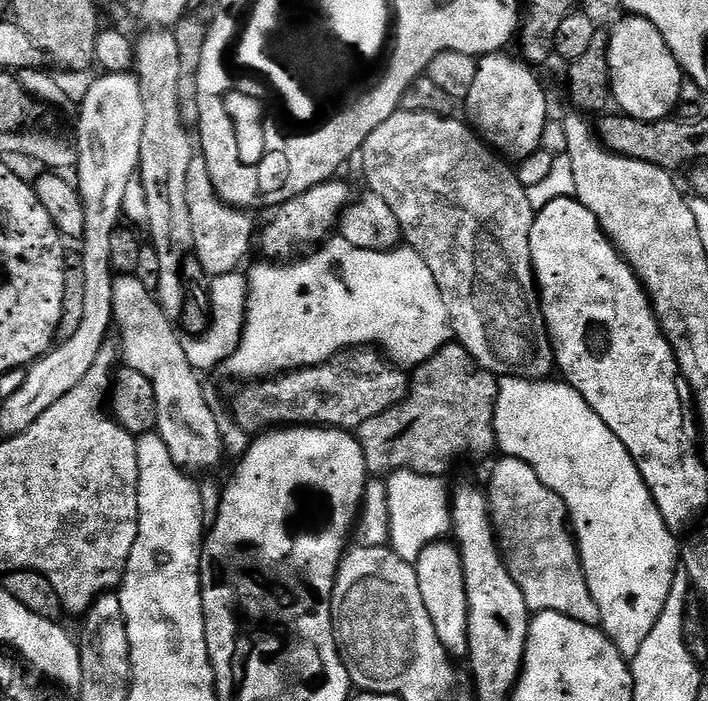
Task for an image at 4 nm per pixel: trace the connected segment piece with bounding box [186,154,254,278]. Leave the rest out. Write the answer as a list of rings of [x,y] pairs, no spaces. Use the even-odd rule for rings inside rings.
[[[193,155],[190,162],[190,171],[186,173],[186,200],[190,202],[190,222],[194,222],[194,259],[209,278],[237,271],[248,251],[254,248],[252,220],[248,217],[251,215],[245,209],[233,208],[220,199],[203,155]]]

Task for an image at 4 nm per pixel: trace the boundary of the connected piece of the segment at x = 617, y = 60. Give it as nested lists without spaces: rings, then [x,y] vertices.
[[[621,15],[608,38],[608,65],[612,83],[611,99],[619,111],[635,120],[666,120],[673,115],[676,103],[684,92],[686,77],[678,66],[670,46],[641,16]]]

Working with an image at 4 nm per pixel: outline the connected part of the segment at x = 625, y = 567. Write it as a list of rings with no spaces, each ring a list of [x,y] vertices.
[[[521,376],[507,377],[508,401],[505,404],[504,401],[497,403],[494,410],[494,418],[492,419],[494,430],[496,431],[496,447],[504,456],[513,456],[529,464],[534,470],[534,474],[538,474],[538,478],[542,478],[542,482],[546,486],[550,486],[550,490],[554,490],[554,494],[558,494],[563,498],[564,505],[568,511],[570,527],[574,533],[576,549],[580,555],[580,565],[586,576],[586,586],[590,586],[590,594],[594,597],[594,602],[598,606],[598,614],[600,615],[599,627],[605,636],[611,638],[612,645],[625,658],[631,658],[636,655],[639,646],[645,641],[646,636],[650,634],[650,630],[653,630],[654,624],[658,622],[659,615],[662,614],[667,596],[670,594],[671,583],[674,582],[676,571],[682,564],[682,544],[678,539],[677,533],[671,532],[666,526],[666,522],[662,518],[662,514],[658,510],[658,506],[654,502],[654,498],[634,462],[634,458],[630,458],[630,450],[626,450],[626,446],[622,446],[622,442],[618,442],[618,437],[614,435],[614,430],[610,430],[610,426],[606,426],[606,422],[602,422],[602,418],[598,418],[598,414],[594,414],[594,410],[590,410],[590,406],[584,401],[582,394],[578,394],[578,390],[571,388],[567,382],[555,384],[554,381],[555,379],[552,378],[546,380],[523,380]]]

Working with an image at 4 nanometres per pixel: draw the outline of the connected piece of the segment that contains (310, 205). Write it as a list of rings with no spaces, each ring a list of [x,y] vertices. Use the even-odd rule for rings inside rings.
[[[340,178],[327,180],[325,184],[306,190],[301,196],[295,196],[275,209],[276,217],[265,226],[261,236],[259,233],[258,248],[268,255],[265,257],[269,261],[284,262],[295,257],[301,250],[319,245],[333,235],[340,213],[352,203],[353,199],[351,186],[343,184]]]

